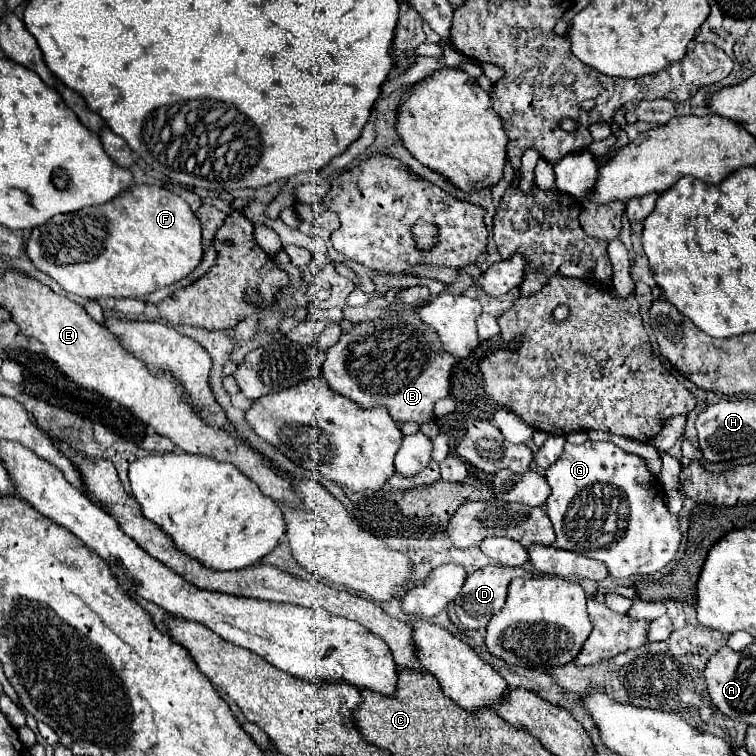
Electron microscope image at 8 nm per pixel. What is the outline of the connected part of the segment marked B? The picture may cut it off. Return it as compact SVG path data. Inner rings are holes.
M399 312L391 318L375 318L359 322L353 332L341 334L339 342L325 352L323 362L323 376L329 388L349 400L353 400L361 408L375 408L385 406L389 416L395 422L417 422L425 424L433 420L433 406L439 398L449 394L449 376L455 358L447 356L437 340L437 334L431 328L425 328L413 312Z

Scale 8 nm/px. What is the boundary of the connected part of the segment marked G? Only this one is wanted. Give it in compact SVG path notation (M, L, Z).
M587 440L581 446L565 444L559 460L547 468L545 478L551 486L551 496L545 502L545 510L555 528L555 548L571 550L575 554L603 562L609 570L609 576L613 578L653 574L673 560L681 540L679 520L667 510L663 488L649 472L645 458L623 452L611 442Z

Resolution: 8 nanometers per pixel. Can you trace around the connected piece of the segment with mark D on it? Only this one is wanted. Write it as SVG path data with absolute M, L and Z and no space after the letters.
M489 564L473 574L467 576L459 596L455 598L455 610L457 610L457 618L461 620L461 624L465 628L485 628L487 622L497 614L501 612L501 608L505 606L505 598L507 598L507 588L509 588L509 582L513 578L517 577L530 577L531 572L523 570L523 568L505 568L505 566L499 566L499 564Z

